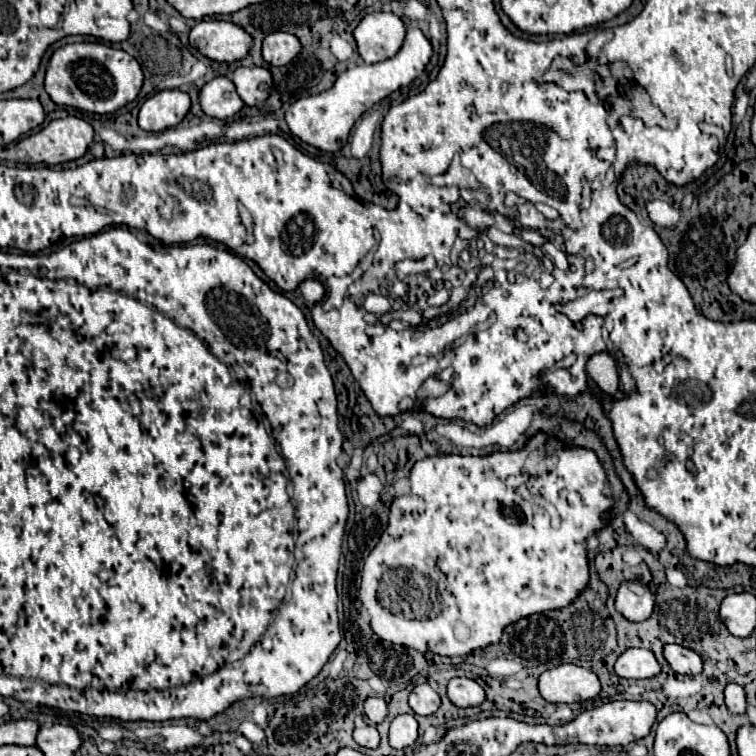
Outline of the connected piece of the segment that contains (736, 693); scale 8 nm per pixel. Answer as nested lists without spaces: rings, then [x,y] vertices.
[[[728,683],[724,689],[724,701],[730,713],[742,715],[746,711],[746,693],[738,683]]]

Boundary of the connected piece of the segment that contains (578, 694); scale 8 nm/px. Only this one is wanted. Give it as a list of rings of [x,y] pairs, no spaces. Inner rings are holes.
[[[558,665],[538,677],[538,689],[550,703],[580,703],[600,693],[600,681],[584,667]]]

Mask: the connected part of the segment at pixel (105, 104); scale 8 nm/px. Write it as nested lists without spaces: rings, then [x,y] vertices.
[[[72,43],[56,49],[50,55],[44,89],[58,105],[104,115],[134,101],[142,87],[142,79],[144,75],[138,61],[126,51],[100,43]]]

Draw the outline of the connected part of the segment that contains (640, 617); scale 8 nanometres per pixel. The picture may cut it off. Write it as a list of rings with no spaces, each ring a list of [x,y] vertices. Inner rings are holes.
[[[624,581],[616,591],[614,607],[628,621],[644,621],[654,609],[654,595],[640,581]]]

